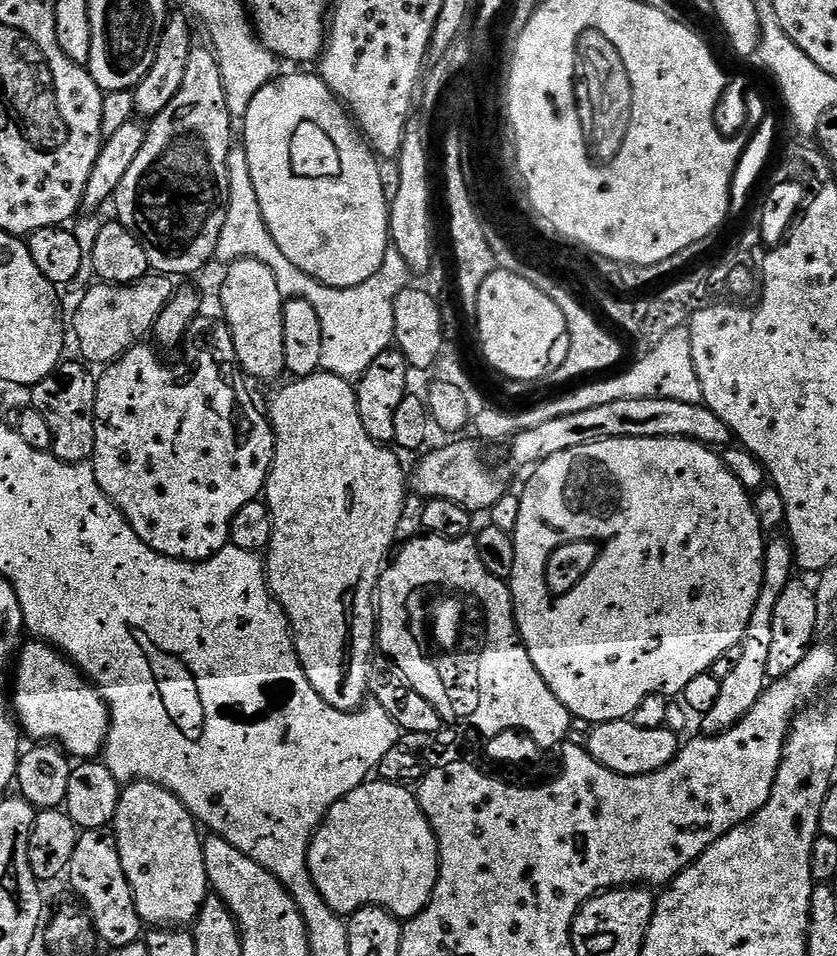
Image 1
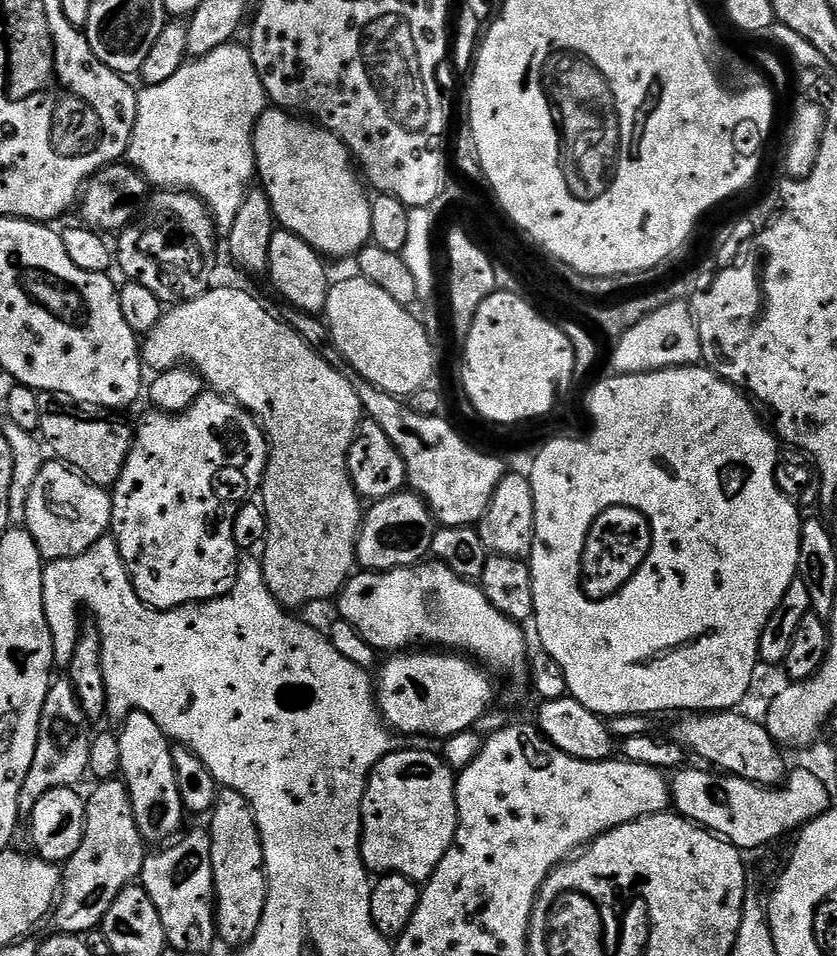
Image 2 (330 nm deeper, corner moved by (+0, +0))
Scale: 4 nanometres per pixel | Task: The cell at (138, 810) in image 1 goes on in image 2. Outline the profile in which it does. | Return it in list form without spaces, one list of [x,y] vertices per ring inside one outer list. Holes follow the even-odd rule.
[[[130,712],[123,717],[121,724],[124,725],[118,728],[122,750],[120,776],[128,788],[138,830],[146,842],[171,841],[181,831],[180,823],[186,819],[174,774],[172,744],[158,722],[154,722],[154,718],[150,718],[150,714],[145,712]]]

